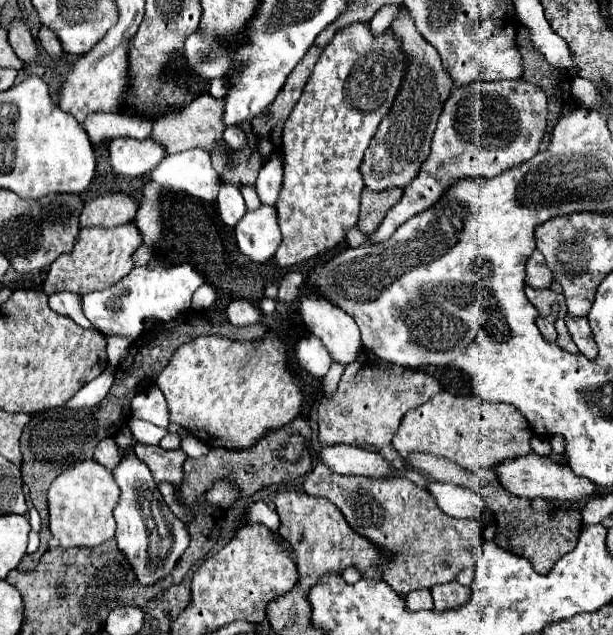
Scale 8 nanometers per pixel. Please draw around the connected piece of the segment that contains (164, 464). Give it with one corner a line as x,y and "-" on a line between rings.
135,443
133,451
143,463
147,463
157,483
169,481
171,485
175,485
175,489
179,487
183,479
183,461
187,459
185,451
181,449
167,451
161,449
159,445
145,445
145,443

